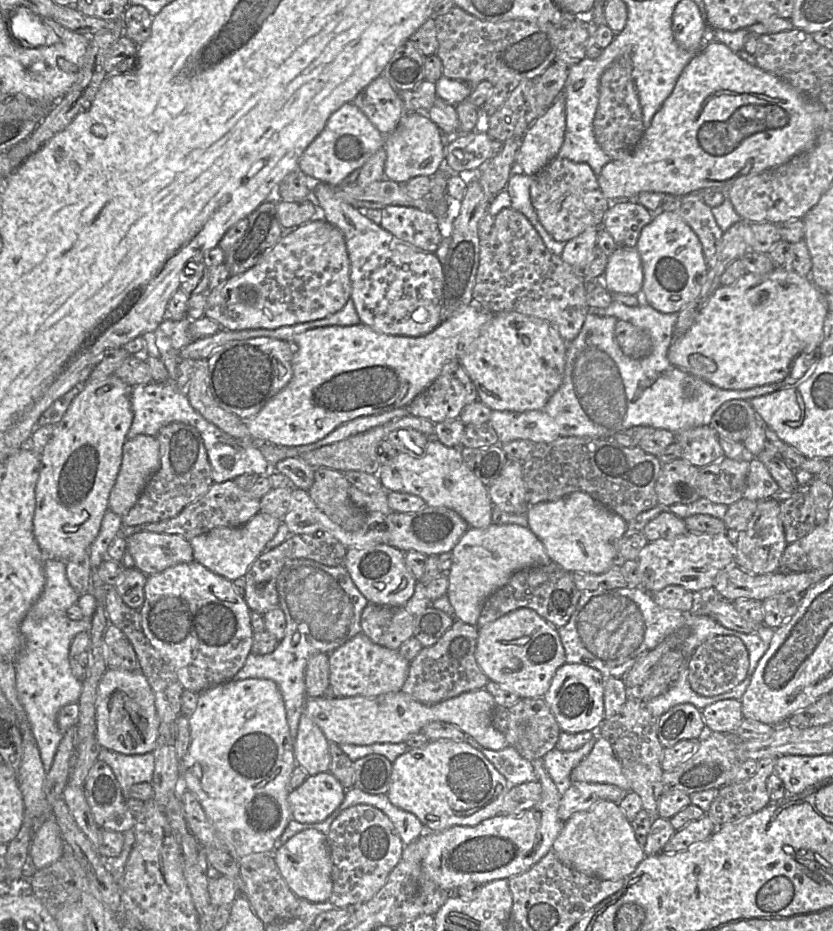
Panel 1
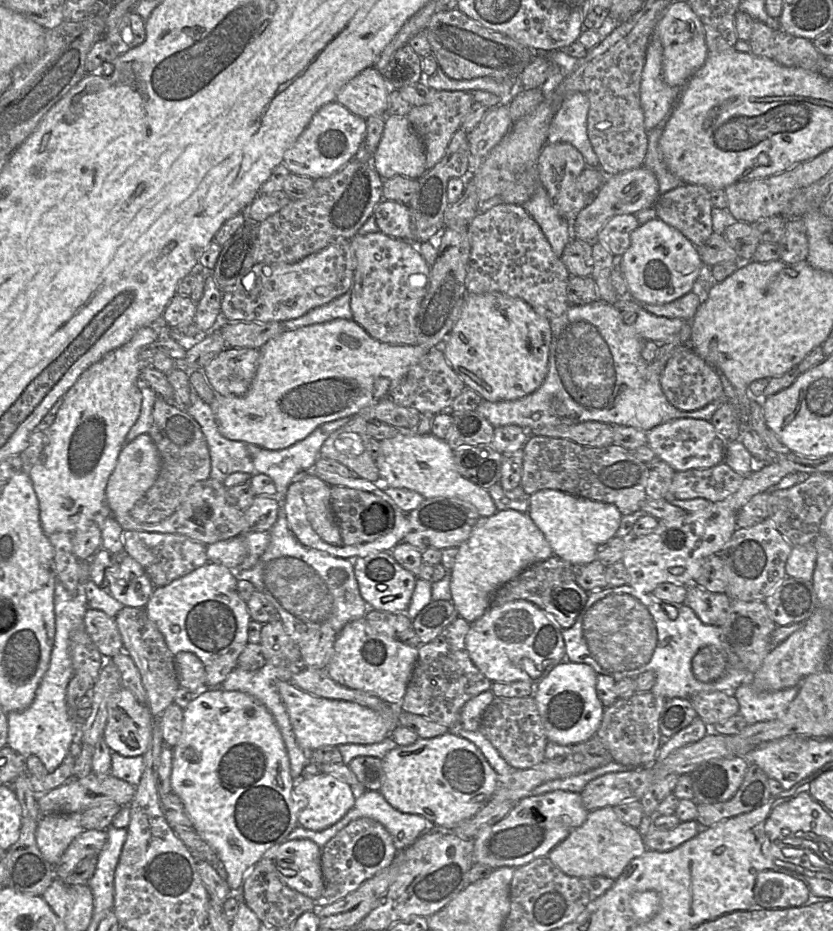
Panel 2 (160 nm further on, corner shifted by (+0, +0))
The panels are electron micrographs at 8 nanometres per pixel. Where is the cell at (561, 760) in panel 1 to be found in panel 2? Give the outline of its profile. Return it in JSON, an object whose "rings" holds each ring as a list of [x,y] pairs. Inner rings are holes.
{"rings":[[[611,762],[607,766],[600,766],[584,774],[573,775],[566,778],[545,782],[534,788],[531,791],[530,795],[527,797],[544,794],[554,790],[565,790],[580,793],[587,785],[587,783],[603,775],[604,773],[609,771],[622,772],[627,771],[628,769],[629,769],[628,767],[621,766],[620,764],[617,764],[617,762]]]}

